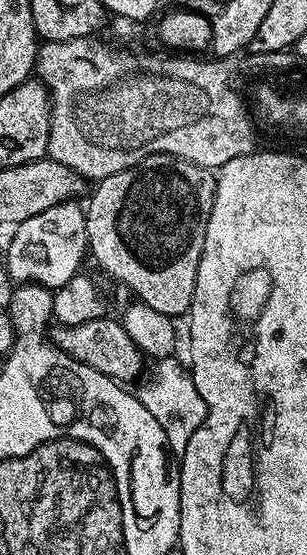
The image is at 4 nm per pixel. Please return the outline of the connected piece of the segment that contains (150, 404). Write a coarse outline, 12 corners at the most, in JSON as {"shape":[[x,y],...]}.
{"shape":[[177,356],[136,394],[181,457],[208,408]]}

